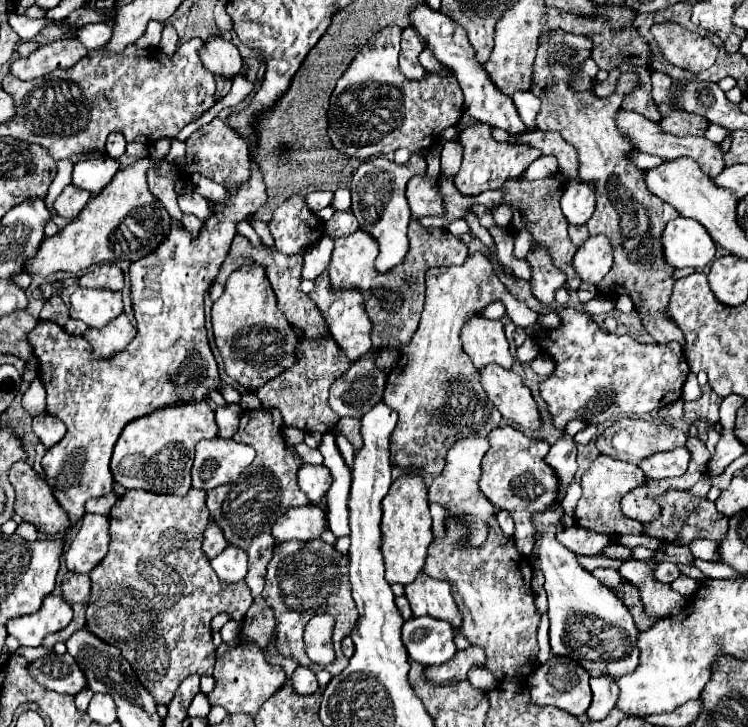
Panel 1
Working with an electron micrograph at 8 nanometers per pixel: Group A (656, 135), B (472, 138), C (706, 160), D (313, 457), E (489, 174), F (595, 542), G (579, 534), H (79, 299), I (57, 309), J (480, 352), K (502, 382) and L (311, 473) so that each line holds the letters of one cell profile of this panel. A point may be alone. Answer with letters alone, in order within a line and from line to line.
A C
B E
D
F G
H
I
J
K
L

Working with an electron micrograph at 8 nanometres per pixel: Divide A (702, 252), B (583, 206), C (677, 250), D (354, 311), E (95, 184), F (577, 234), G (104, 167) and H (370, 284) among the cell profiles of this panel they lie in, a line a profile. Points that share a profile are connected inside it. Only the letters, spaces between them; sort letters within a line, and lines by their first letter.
A C
B
D
E G
F
H

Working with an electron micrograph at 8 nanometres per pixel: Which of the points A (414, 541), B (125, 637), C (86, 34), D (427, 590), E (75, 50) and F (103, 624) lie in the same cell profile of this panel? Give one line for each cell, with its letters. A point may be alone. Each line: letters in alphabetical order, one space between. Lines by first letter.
A
B F
C
D
E

